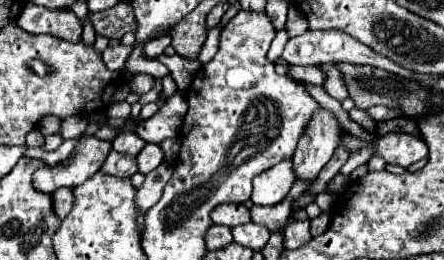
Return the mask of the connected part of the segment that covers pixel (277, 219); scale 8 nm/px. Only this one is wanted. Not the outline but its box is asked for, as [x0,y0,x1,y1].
[250,182,310,232]

